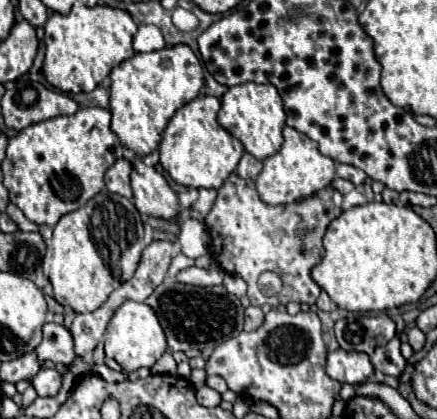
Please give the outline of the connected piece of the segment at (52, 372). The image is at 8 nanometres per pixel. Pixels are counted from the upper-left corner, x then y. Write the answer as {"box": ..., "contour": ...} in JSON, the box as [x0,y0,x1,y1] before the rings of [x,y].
{"box":[31,369,61,397],"contour":[[[41,369],[33,379],[31,379],[31,385],[35,387],[37,395],[39,397],[53,397],[57,395],[59,387],[61,387],[61,375],[57,373],[57,369]]]}

